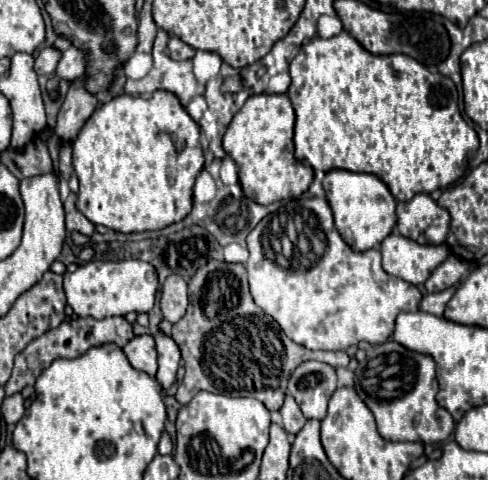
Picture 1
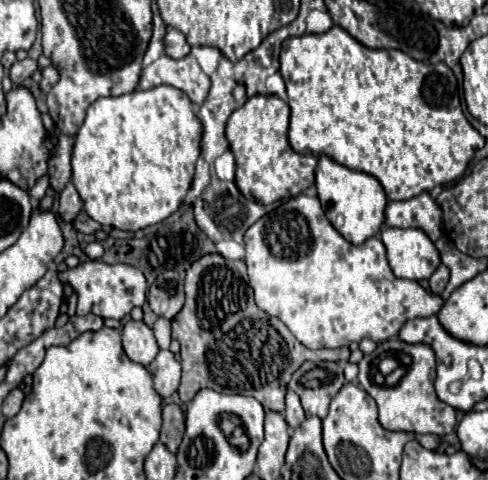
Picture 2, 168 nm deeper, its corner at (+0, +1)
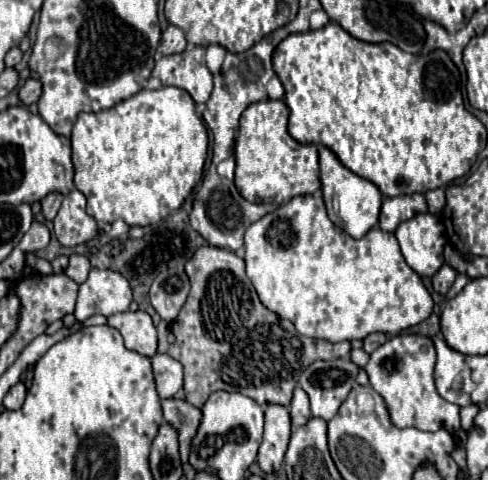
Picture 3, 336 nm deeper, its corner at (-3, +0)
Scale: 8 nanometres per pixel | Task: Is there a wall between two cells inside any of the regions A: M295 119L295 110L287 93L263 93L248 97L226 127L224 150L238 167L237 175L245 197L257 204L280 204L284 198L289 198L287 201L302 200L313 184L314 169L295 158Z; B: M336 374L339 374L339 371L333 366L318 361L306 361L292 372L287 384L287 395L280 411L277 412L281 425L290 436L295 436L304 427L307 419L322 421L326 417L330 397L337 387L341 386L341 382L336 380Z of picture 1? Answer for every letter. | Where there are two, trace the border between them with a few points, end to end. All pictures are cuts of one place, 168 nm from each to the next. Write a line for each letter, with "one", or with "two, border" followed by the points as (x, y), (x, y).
A: one
B: two, border (287, 395), (289, 394), (293, 398), (306, 419)

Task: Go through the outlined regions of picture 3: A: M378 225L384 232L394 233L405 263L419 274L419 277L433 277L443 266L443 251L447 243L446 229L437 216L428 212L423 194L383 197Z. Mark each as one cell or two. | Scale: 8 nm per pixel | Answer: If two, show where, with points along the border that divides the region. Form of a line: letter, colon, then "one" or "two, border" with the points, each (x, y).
A: two, border (427, 212), (422, 211), (405, 219), (395, 229), (394, 233)

